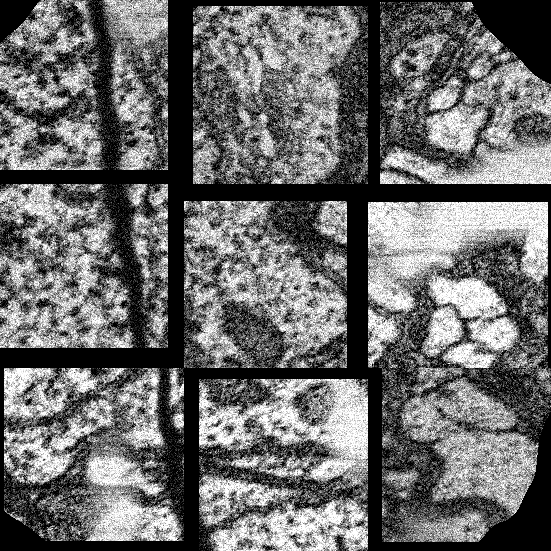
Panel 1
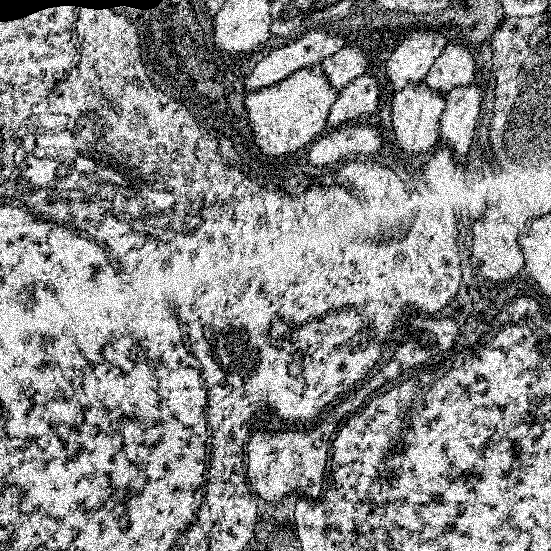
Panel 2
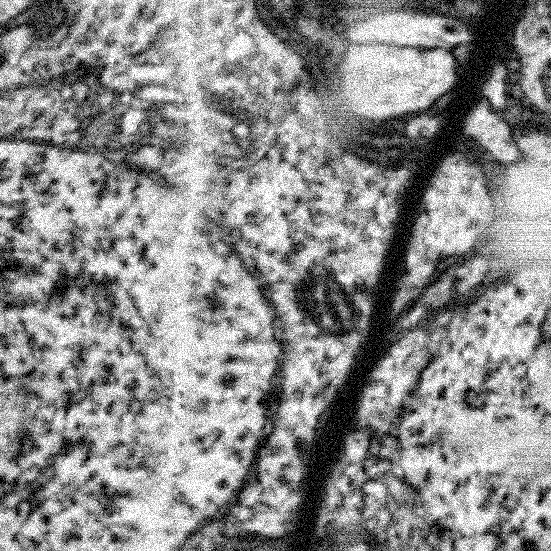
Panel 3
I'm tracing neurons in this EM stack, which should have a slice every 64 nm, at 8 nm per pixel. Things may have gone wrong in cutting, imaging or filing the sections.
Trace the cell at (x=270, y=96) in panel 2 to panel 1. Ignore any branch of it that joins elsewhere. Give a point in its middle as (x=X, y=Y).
(x=377, y=219)

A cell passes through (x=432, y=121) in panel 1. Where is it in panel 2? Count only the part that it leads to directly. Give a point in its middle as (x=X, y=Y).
(x=242, y=24)

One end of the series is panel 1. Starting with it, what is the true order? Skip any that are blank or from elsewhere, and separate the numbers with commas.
1, 3, 2

